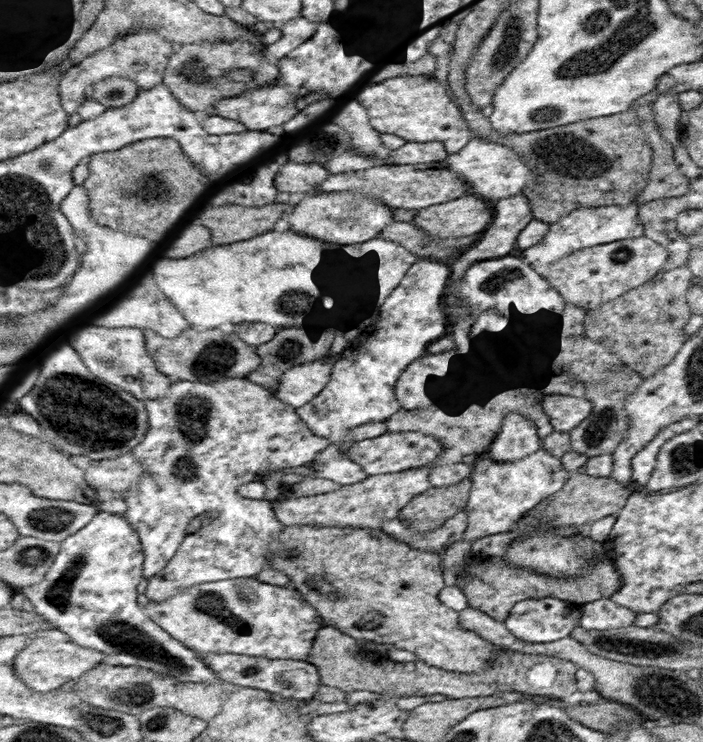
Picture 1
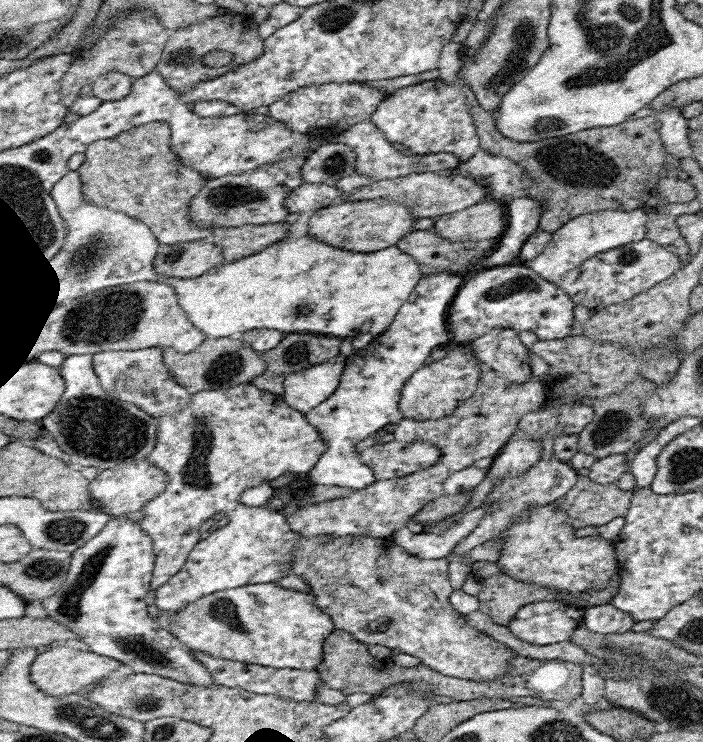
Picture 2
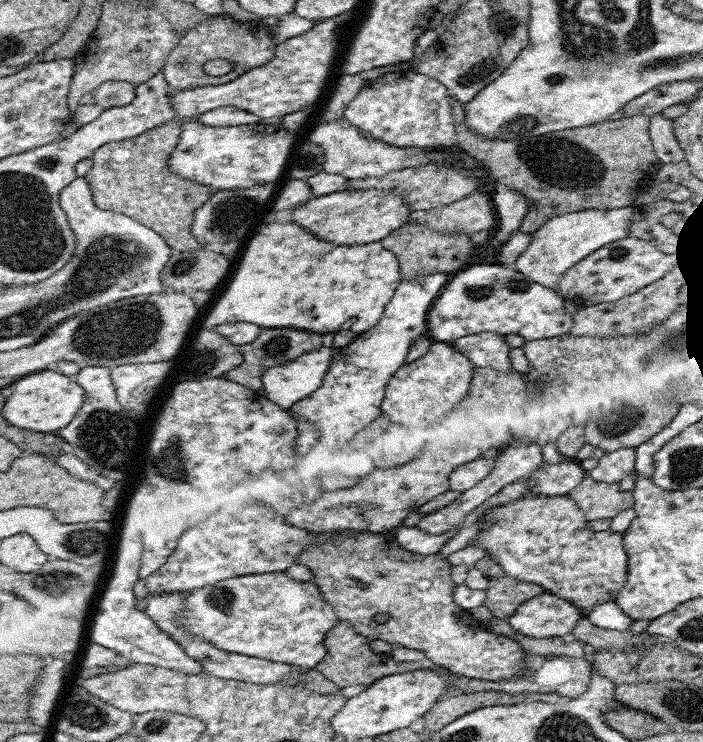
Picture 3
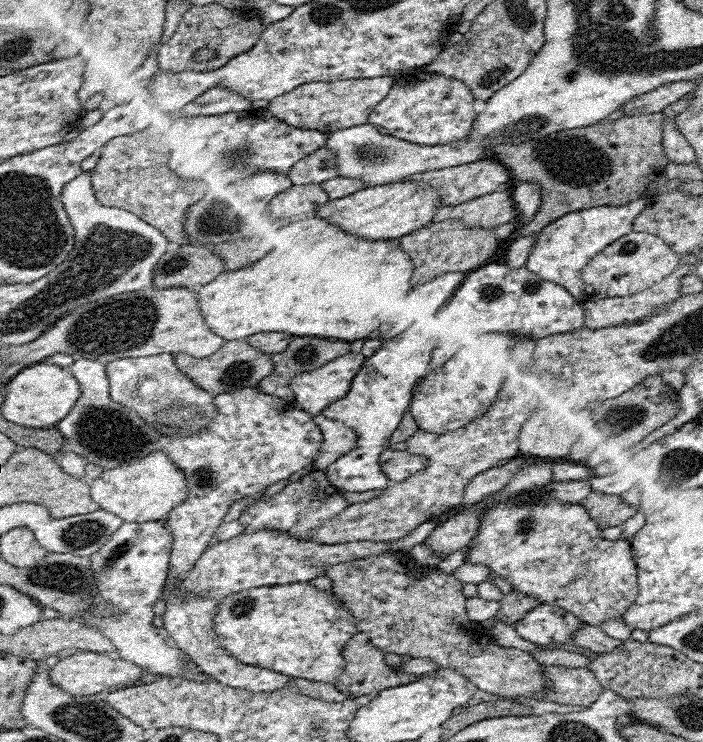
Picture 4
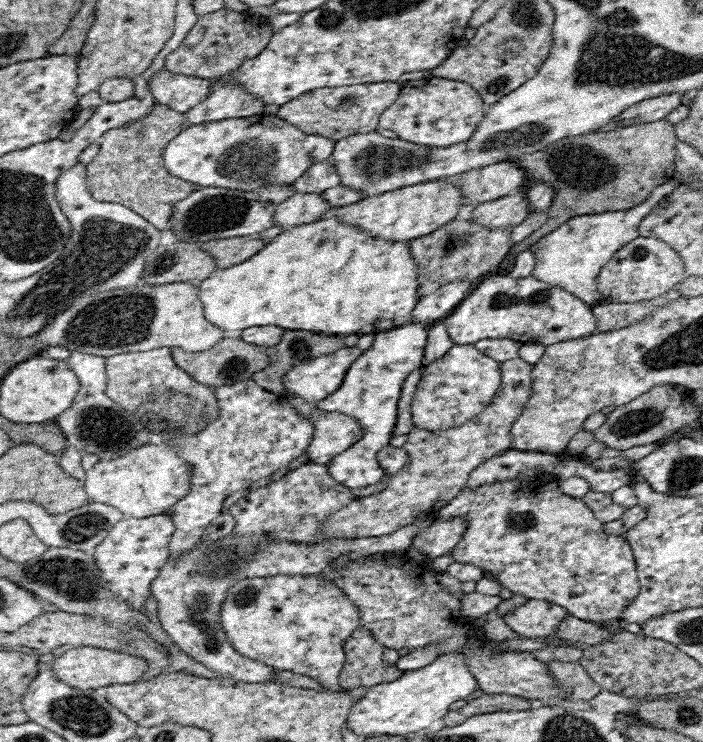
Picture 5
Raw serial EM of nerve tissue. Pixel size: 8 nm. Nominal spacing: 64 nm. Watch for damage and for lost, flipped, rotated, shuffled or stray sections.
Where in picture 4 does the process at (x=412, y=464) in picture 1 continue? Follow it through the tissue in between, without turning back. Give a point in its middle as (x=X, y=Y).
(x=397, y=465)

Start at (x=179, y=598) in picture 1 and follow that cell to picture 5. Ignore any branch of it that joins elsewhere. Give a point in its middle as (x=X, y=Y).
(x=297, y=624)

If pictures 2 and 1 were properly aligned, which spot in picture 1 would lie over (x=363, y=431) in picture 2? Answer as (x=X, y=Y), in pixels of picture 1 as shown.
(x=358, y=425)

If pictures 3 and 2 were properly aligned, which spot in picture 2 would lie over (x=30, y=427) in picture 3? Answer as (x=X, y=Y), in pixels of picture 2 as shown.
(x=18, y=417)

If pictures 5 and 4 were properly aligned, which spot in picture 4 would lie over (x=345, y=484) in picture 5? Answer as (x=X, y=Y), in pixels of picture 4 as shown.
(x=351, y=489)

